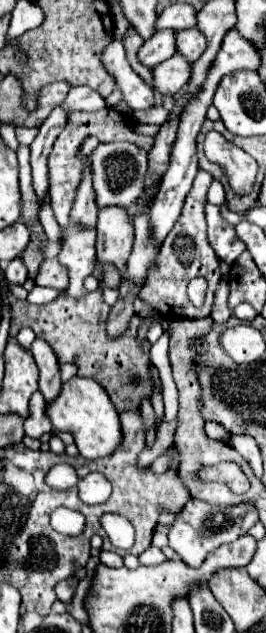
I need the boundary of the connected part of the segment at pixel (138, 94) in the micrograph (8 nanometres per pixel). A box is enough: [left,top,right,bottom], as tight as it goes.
[102,38,154,110]

